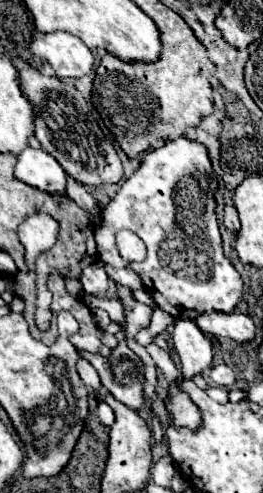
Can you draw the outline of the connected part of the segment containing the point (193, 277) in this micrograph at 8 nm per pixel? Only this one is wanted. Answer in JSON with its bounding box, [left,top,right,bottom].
[96,137,242,319]

